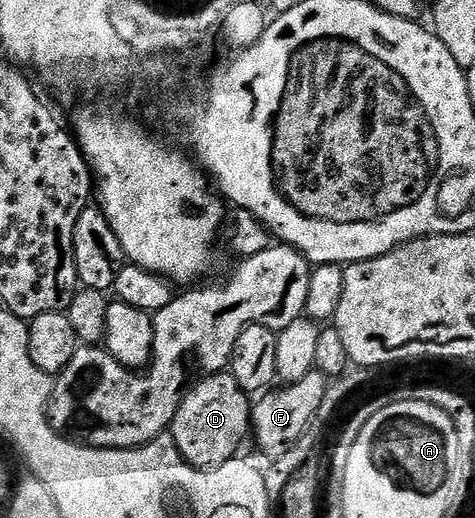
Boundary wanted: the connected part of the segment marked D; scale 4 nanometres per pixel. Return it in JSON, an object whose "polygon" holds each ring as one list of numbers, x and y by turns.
{"polygon":[[229,371,200,377,184,393,171,421,170,434,180,455,195,469,216,469,232,460,251,429,252,402]]}

